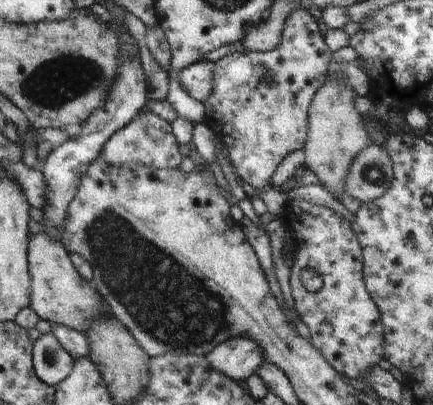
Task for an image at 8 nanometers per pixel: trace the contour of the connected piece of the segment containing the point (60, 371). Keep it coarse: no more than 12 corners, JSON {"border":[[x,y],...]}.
{"border":[[54,333],[33,348],[37,375],[57,387],[72,374],[75,358]]}

